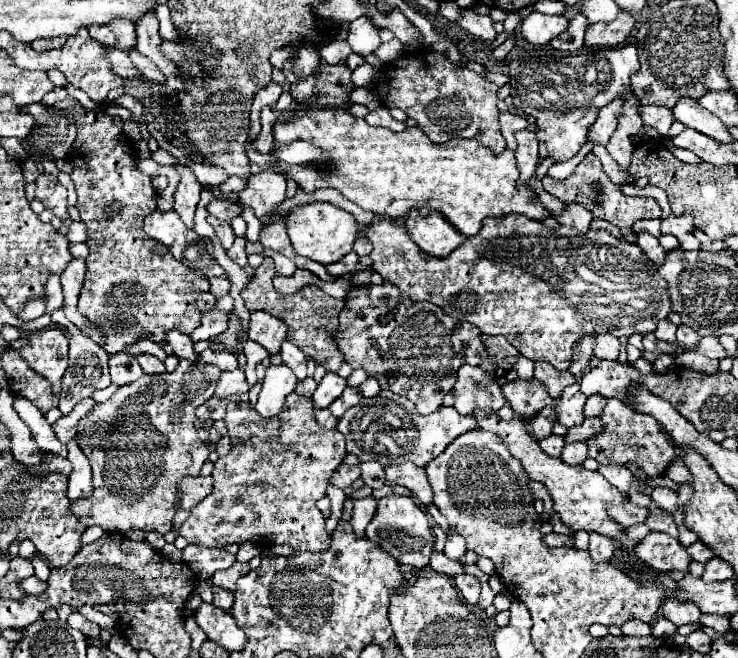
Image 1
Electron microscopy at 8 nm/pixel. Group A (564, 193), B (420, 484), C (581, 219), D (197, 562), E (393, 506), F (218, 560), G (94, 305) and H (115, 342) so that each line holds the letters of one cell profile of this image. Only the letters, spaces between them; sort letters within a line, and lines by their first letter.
A
B
C
D F
E
G H

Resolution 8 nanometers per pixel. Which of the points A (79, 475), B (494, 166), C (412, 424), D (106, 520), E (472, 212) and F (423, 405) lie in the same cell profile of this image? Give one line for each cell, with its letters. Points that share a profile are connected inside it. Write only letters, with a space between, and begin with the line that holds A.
A
B E
C
D
F

